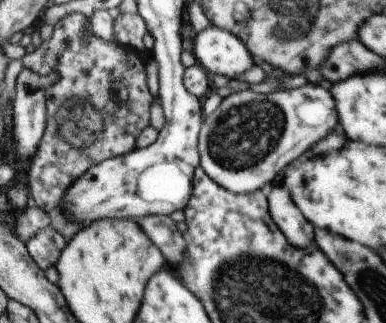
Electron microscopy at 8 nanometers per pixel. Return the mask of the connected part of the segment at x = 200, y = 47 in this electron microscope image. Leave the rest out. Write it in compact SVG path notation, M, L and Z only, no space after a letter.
M215 25L196 32L192 53L207 74L219 74L229 80L255 64L251 52L239 38Z

